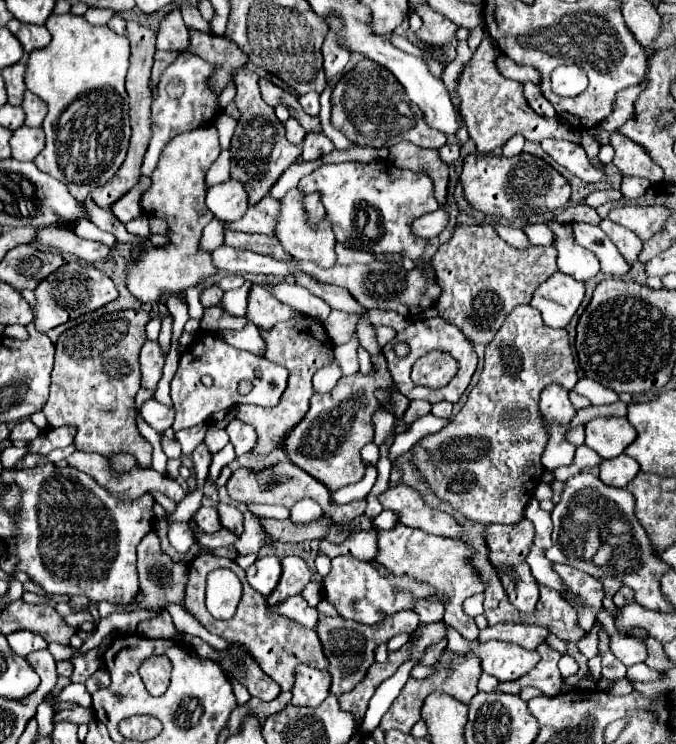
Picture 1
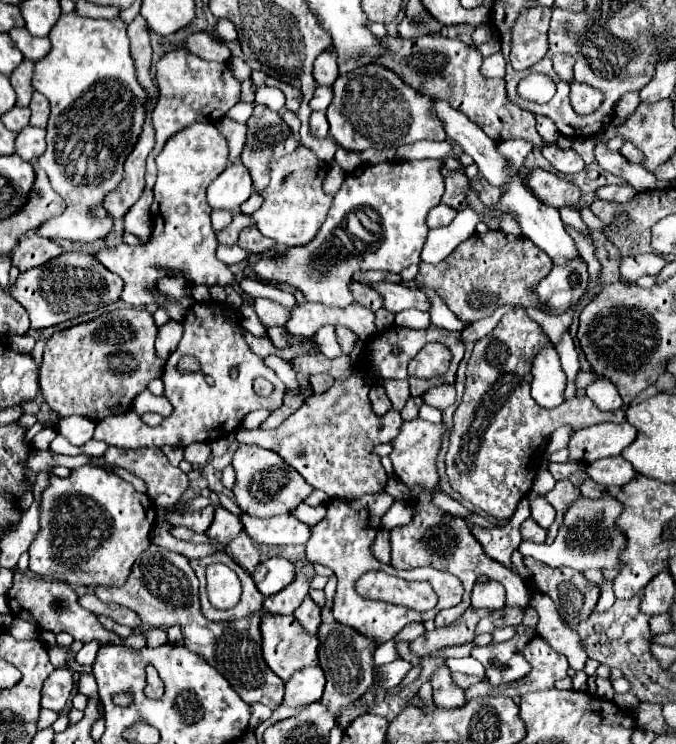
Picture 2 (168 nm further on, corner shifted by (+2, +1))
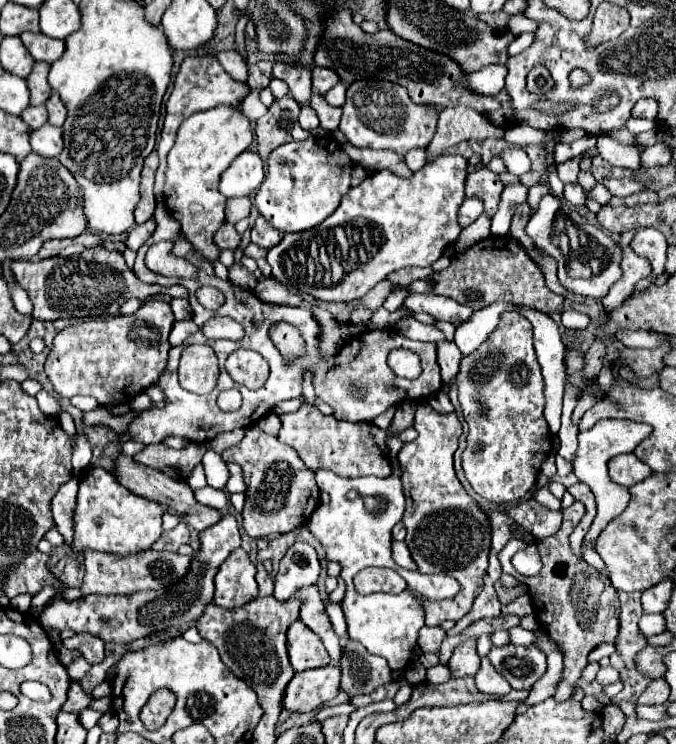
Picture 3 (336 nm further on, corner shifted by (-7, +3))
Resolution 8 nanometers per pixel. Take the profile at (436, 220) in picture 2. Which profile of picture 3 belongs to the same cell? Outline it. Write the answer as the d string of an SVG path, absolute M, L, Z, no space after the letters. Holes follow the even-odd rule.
M466 198L464 204L460 206L460 214L458 214L458 222L460 222L460 226L466 228L466 226L472 224L482 212L484 212L484 208L482 208L482 200L478 200L478 198Z

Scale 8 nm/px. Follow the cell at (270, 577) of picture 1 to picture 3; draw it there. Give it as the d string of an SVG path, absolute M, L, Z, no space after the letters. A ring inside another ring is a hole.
M298 540L294 542L284 558L280 560L280 570L274 580L274 598L276 600L288 600L294 590L306 586L306 584L316 584L320 574L320 562L316 556L316 550Z

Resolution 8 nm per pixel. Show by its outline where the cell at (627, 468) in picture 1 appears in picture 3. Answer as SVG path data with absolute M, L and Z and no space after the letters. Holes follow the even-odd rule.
M620 454L620 456L616 456L614 460L610 460L608 468L610 468L612 482L616 482L620 486L626 486L626 488L642 482L644 478L648 478L652 474L650 466L646 466L634 454Z

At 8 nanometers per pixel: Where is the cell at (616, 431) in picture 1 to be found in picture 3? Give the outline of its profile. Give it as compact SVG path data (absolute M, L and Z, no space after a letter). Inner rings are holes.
M600 420L594 424L594 428L586 430L586 432L580 432L578 434L578 452L576 452L576 458L572 462L574 466L574 474L578 476L580 482L588 484L596 496L596 504L598 504L598 514L586 534L586 544L594 546L594 540L598 538L598 532L602 532L602 528L612 520L616 518L618 514L624 512L624 508L628 506L628 488L622 488L622 486L616 486L616 483L610 480L608 476L608 462L618 456L618 454L628 454L628 452L634 452L634 448L644 440L648 438L652 432L652 428L648 424L640 424L640 422L630 422L630 420Z

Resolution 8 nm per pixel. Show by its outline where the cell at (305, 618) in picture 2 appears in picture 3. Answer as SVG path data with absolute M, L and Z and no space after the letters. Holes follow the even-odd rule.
M306 586L306 588L300 588L294 592L294 598L302 600L302 606L300 606L300 620L314 632L322 638L332 662L338 666L340 664L340 658L342 658L342 646L340 646L340 640L330 624L330 618L326 614L326 608L322 604L322 598L320 598L320 592L318 592L318 586Z

